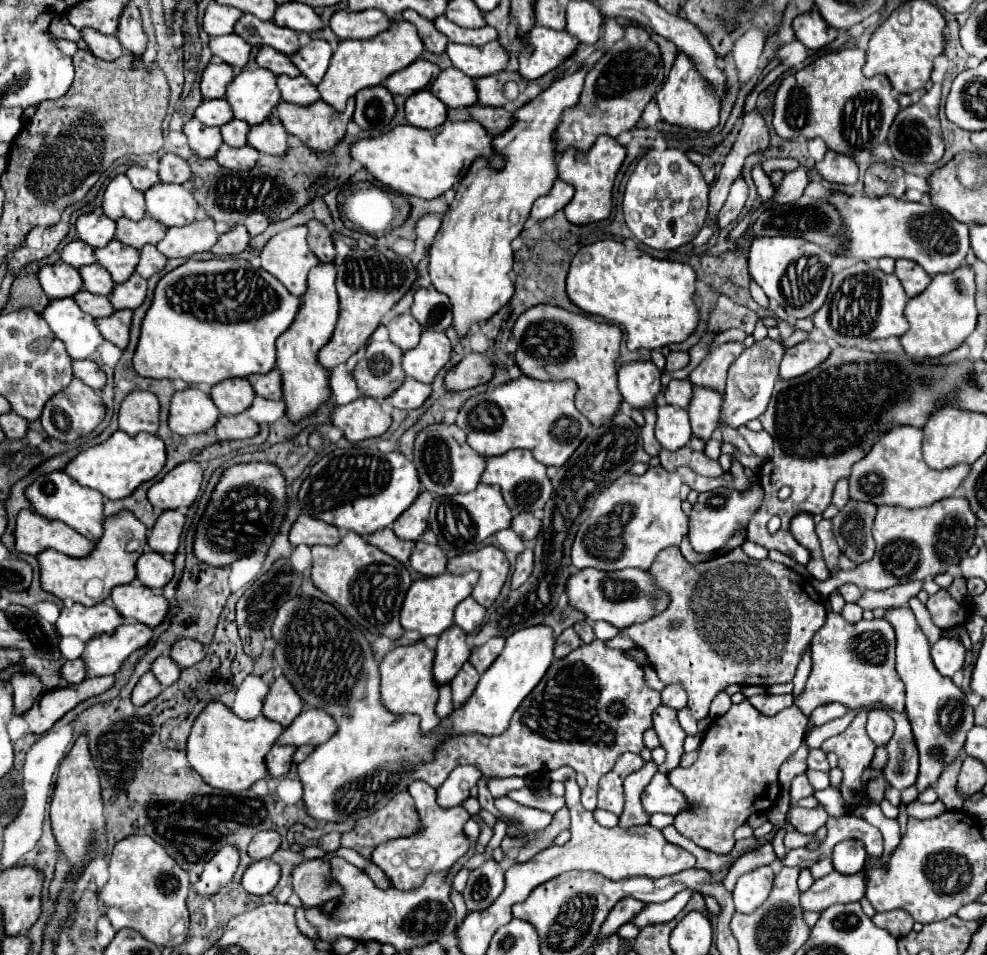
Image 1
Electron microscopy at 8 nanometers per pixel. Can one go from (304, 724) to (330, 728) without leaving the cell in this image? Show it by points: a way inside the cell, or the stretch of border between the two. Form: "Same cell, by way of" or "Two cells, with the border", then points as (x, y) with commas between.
Same cell, by way of (327, 728)

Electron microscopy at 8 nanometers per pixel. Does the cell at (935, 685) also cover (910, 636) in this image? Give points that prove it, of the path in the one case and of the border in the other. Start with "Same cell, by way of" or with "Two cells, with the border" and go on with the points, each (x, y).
Same cell, by way of (922, 662)

